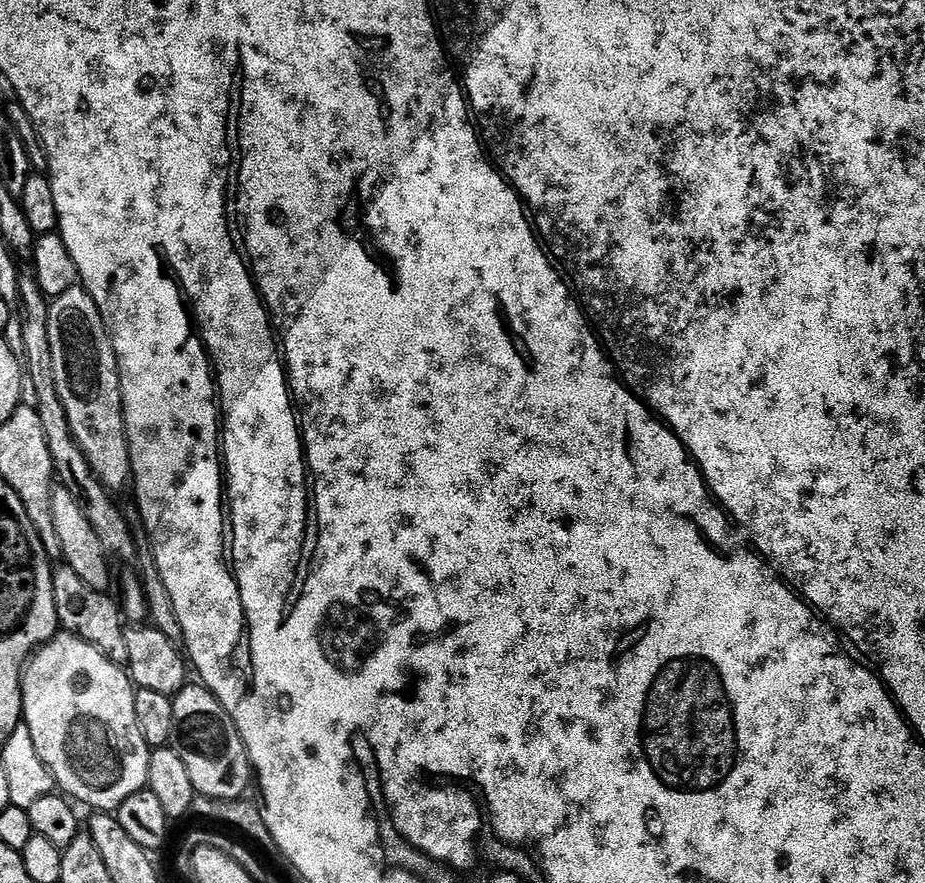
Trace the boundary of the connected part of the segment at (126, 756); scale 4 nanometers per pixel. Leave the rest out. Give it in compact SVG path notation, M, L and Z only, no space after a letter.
M61 631L29 659L22 673L22 683L22 722L30 730L30 738L34 738L34 750L38 750L38 758L42 758L44 767L52 771L61 793L67 794L73 801L81 800L96 808L92 810L115 810L134 794L148 788L152 752L146 738L142 738L138 714L134 710L137 689L121 665L103 656L82 637Z

